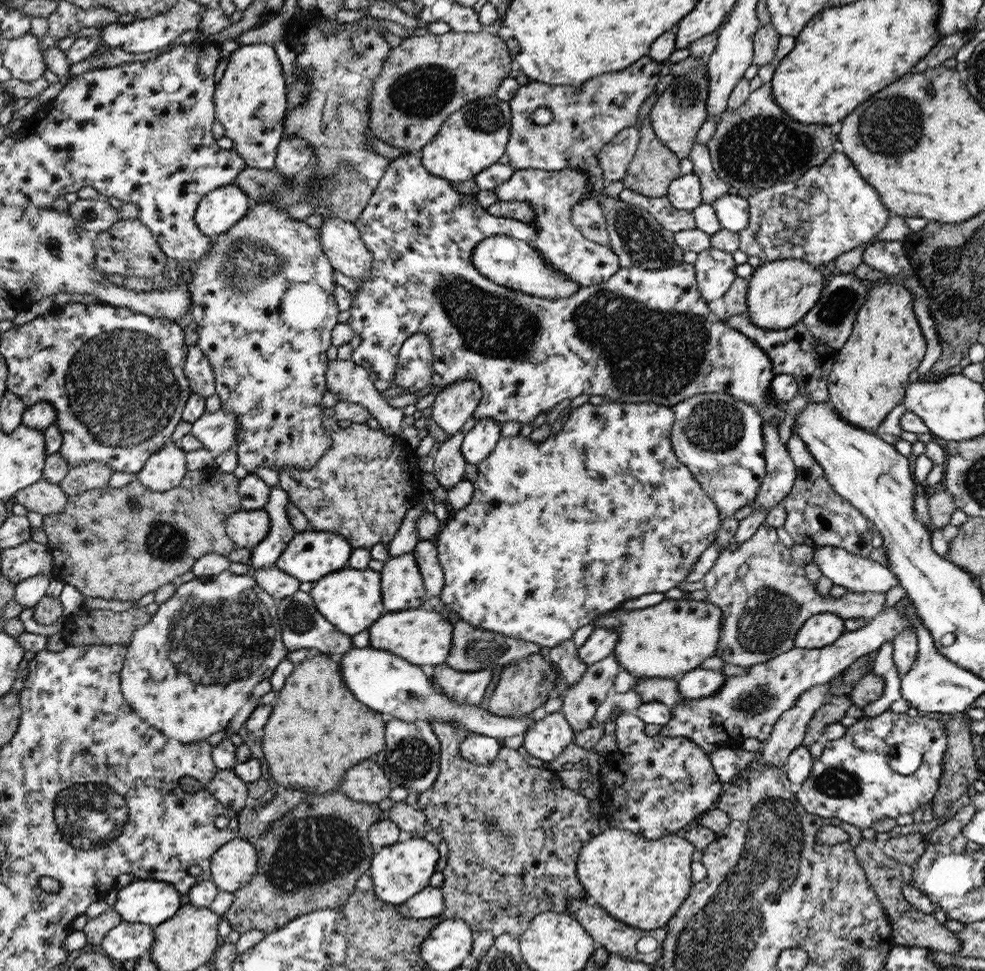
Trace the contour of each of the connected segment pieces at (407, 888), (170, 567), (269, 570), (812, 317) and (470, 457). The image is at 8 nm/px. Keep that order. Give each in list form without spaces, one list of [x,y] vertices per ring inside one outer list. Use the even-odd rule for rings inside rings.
[[[415,834],[412,839],[397,842],[381,848],[374,855],[373,866],[370,867],[372,875],[373,892],[379,900],[388,904],[400,905],[412,896],[421,892],[430,884],[430,878],[436,872],[436,864],[440,860],[438,848],[424,840],[421,834]]]
[[[209,467],[186,472],[181,483],[166,492],[154,492],[135,479],[120,488],[107,485],[70,495],[64,511],[43,518],[42,528],[48,536],[54,561],[53,574],[75,586],[85,597],[139,601],[144,594],[155,592],[180,574],[192,571],[194,562],[202,556],[210,553],[228,556],[238,548],[226,532],[225,523],[230,515],[243,510],[240,482],[234,473]]]
[[[276,565],[256,569],[252,572],[254,579],[276,602],[300,591],[300,580],[282,572]]]
[[[842,273],[840,276],[834,277],[830,283],[824,285],[818,302],[801,320],[818,342],[828,344],[830,348],[836,351],[839,351],[843,344],[846,344],[852,332],[856,315],[868,296],[869,289],[862,284],[862,281],[853,274]]]
[[[494,418],[477,420],[473,428],[465,434],[462,442],[462,455],[466,462],[475,464],[486,459],[501,439],[502,423]]]

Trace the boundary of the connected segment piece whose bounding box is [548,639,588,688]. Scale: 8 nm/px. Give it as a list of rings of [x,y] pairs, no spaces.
[[[572,639],[552,648],[550,652],[548,652],[548,656],[550,657],[550,662],[562,671],[568,688],[575,686],[585,678],[588,665],[579,658]]]

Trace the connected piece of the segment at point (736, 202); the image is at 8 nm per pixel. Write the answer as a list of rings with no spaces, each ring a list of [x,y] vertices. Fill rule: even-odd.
[[[724,194],[711,205],[722,229],[739,233],[749,227],[749,202],[739,195]]]

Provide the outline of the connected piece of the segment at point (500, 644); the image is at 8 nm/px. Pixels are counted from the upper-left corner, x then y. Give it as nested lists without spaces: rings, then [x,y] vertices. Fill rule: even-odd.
[[[447,619],[453,624],[452,634],[452,649],[450,650],[449,658],[445,664],[450,665],[459,671],[479,671],[482,669],[502,668],[509,663],[515,663],[531,655],[538,655],[541,648],[536,644],[509,638],[508,636],[500,635],[490,630],[483,630],[482,628],[475,628],[469,623],[459,620]]]

